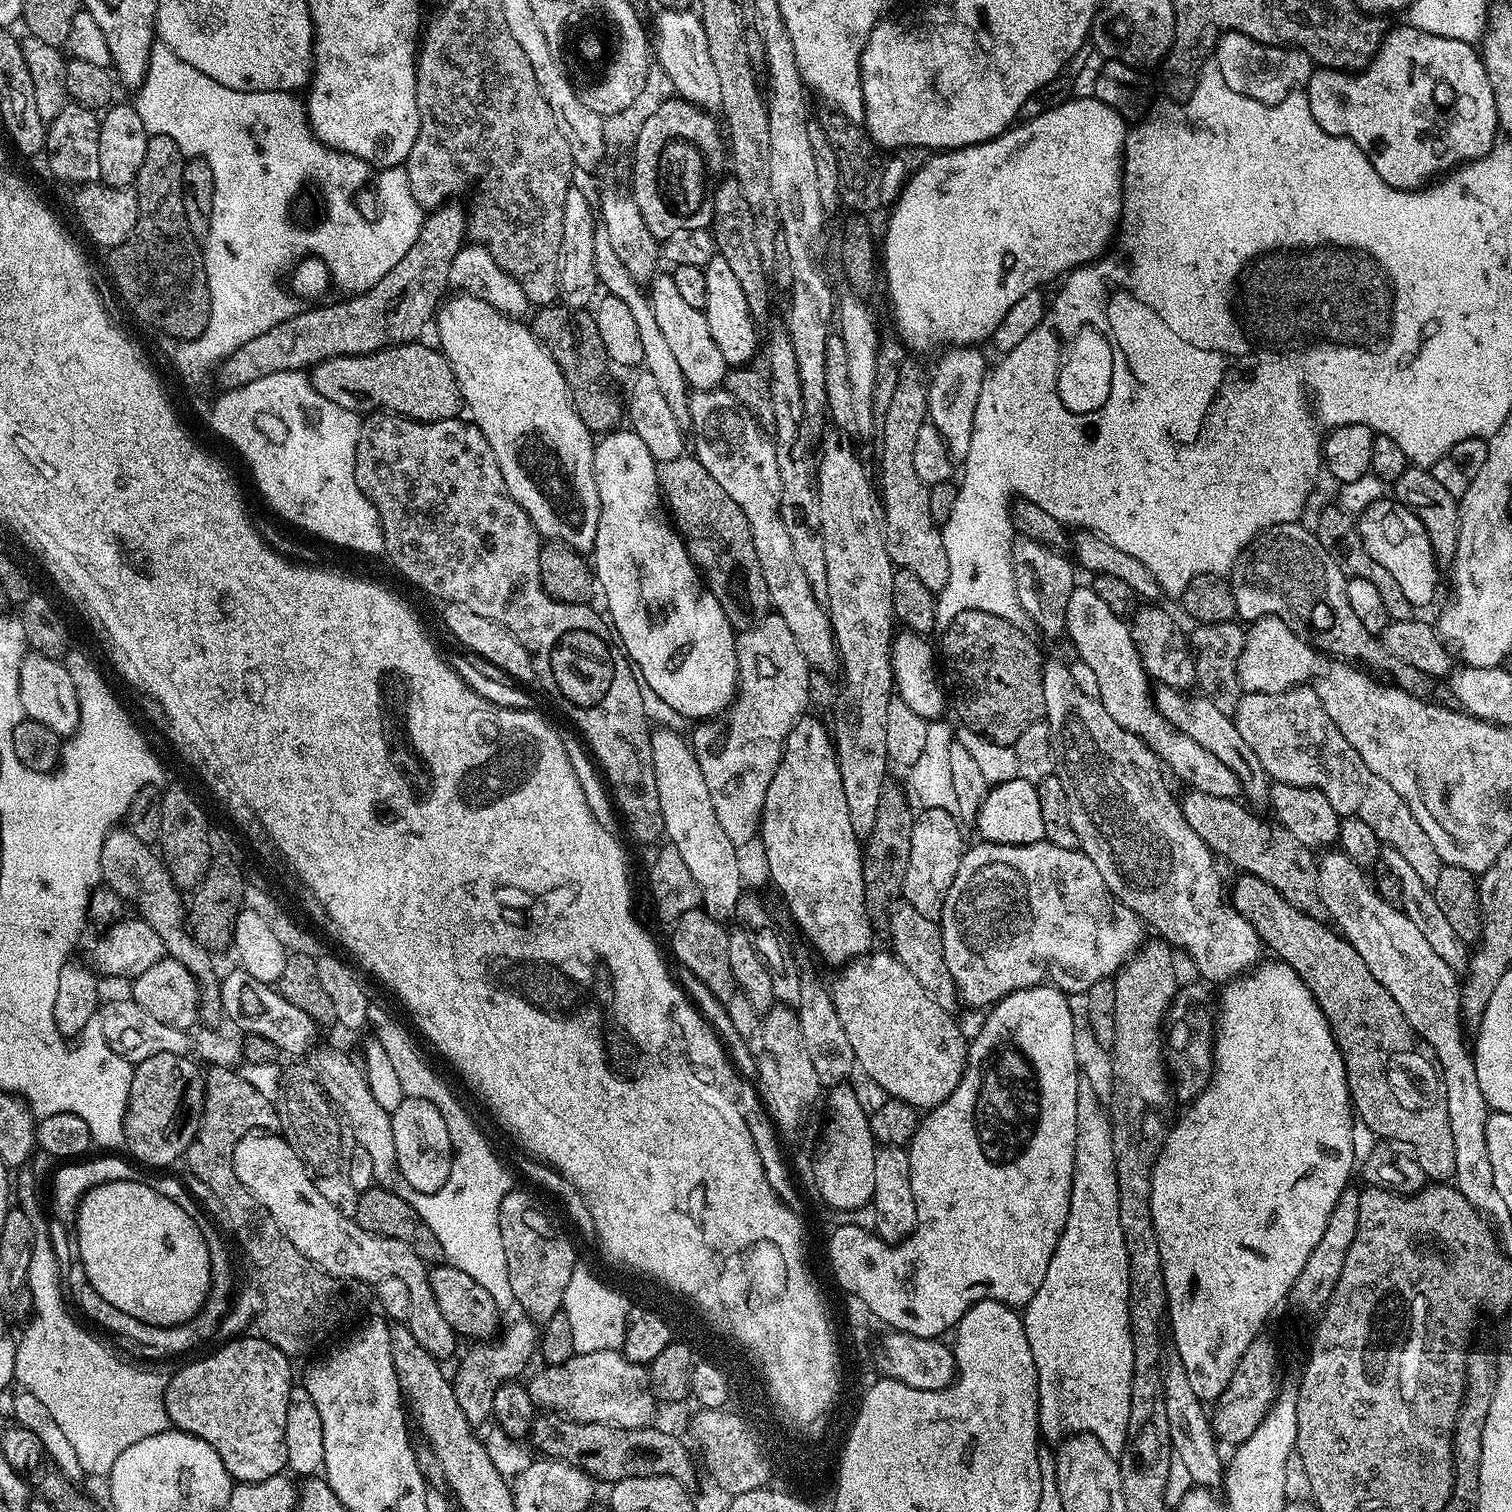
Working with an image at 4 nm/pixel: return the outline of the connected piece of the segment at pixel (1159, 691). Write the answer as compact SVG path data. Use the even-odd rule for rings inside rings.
M1157 685L1153 691L1153 700L1157 710L1176 729L1189 734L1203 749L1221 759L1226 766L1233 770L1235 777L1241 784L1243 797L1254 804L1265 807L1267 805L1269 790L1272 782L1262 762L1246 743L1236 726L1235 719L1214 705L1211 697L1202 695L1194 698L1186 695L1181 689L1174 689L1164 685Z

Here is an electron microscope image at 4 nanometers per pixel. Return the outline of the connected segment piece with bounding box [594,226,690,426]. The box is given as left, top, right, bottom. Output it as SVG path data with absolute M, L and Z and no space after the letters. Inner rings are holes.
M602 226L597 227L594 234L594 266L596 267L597 281L602 285L603 291L626 302L627 309L630 310L630 315L634 318L634 323L638 328L636 344L639 354L643 356L643 371L654 374L654 378L658 381L658 387L662 389L662 394L670 405L670 410L674 410L674 418L680 425L687 425L689 382L682 374L682 369L678 367L678 361L675 360L665 336L662 335L662 329L654 318L651 299L646 295L645 289L644 292L640 289L643 287L633 278L630 270L626 270L626 266L622 266L622 262L618 259L618 253L614 251L614 246L610 242L610 234L606 234L606 230Z

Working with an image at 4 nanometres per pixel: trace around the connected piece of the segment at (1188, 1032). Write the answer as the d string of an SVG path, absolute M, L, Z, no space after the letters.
M1204 982L1179 985L1166 1017L1166 1063L1169 1069L1180 1068L1180 1096L1184 1102L1195 1100L1208 1089L1212 1080L1212 1045L1218 1023L1218 1008L1211 990Z

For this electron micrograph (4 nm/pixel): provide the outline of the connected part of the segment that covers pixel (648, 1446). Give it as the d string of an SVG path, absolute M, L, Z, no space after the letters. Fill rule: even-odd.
M544 1410L532 1424L530 1440L537 1453L565 1460L575 1468L583 1468L596 1482L670 1476L682 1481L685 1486L692 1485L696 1478L696 1468L689 1450L678 1437L656 1427L615 1428L609 1424L587 1424L581 1420L570 1420L559 1412Z

